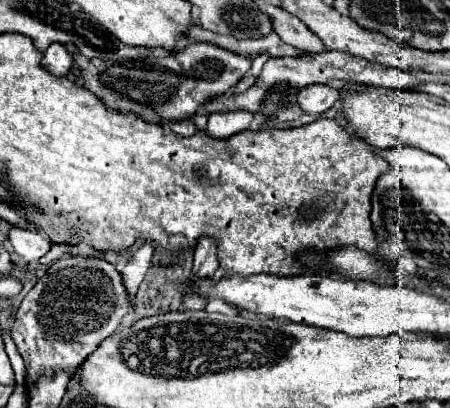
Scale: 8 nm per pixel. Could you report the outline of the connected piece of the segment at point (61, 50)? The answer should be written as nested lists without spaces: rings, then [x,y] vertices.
[[[50,44],[48,50],[44,52],[42,64],[54,76],[66,76],[72,70],[74,60],[72,60],[72,56],[66,52],[66,48],[62,44]]]

